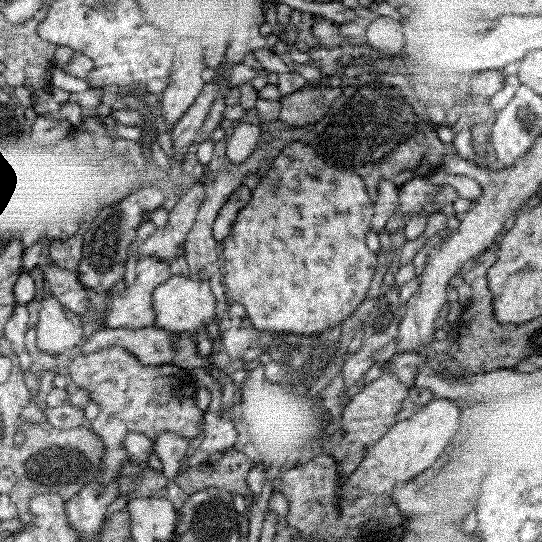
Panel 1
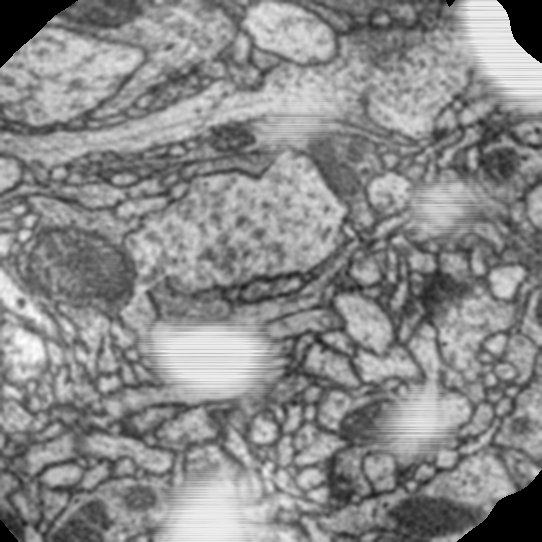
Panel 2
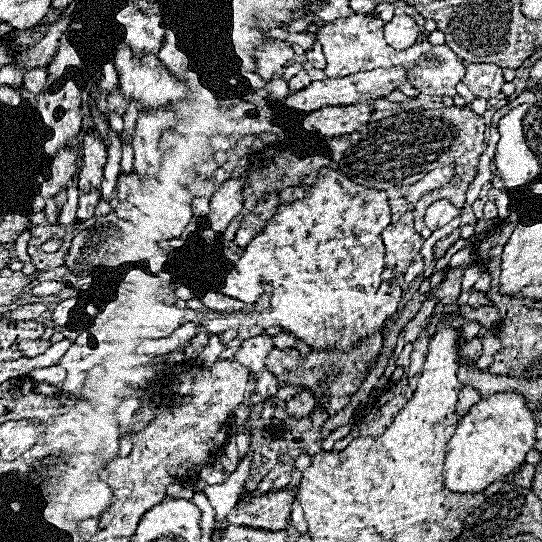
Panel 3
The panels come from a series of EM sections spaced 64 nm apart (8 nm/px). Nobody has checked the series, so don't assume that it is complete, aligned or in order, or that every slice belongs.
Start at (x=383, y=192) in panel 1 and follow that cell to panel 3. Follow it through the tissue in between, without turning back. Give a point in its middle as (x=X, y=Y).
(x=402, y=244)

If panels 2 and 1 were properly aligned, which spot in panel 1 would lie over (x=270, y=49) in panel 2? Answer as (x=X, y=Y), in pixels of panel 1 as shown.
(x=423, y=405)

